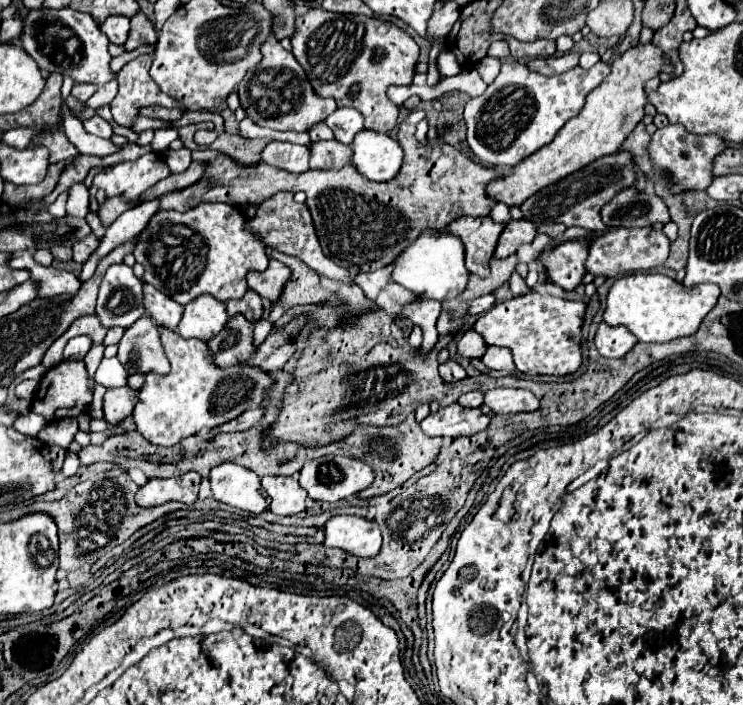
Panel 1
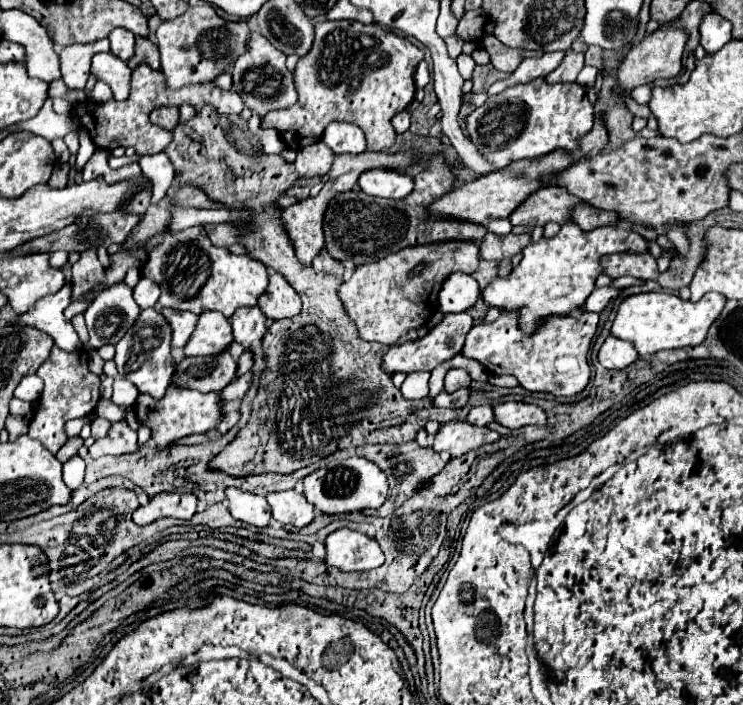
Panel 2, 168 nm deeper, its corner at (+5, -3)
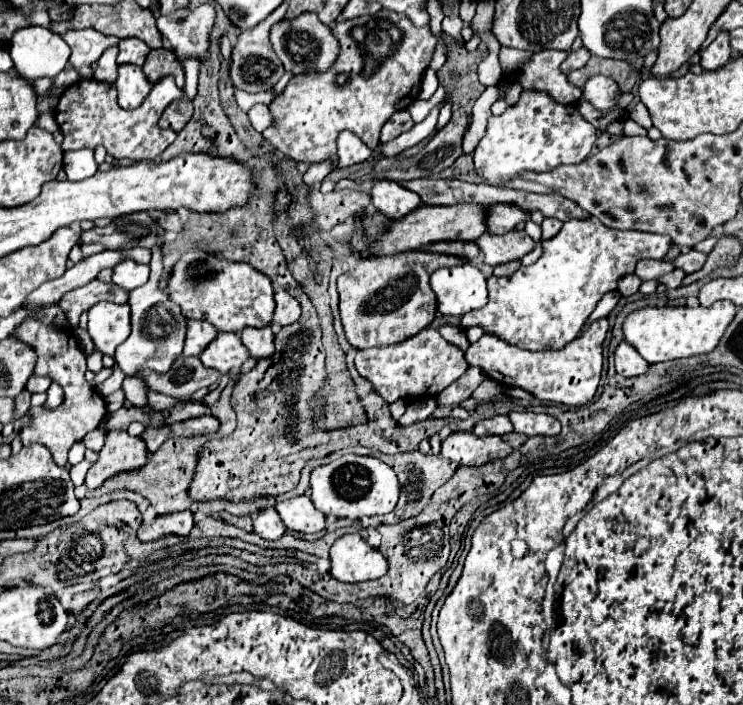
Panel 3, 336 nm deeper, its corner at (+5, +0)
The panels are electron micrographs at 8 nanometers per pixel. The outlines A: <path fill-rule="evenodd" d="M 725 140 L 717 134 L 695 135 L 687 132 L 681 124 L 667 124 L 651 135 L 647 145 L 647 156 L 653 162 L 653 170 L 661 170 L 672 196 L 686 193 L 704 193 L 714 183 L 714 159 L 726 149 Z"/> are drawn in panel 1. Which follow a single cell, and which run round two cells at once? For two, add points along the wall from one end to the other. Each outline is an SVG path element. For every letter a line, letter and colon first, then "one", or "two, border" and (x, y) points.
A: one

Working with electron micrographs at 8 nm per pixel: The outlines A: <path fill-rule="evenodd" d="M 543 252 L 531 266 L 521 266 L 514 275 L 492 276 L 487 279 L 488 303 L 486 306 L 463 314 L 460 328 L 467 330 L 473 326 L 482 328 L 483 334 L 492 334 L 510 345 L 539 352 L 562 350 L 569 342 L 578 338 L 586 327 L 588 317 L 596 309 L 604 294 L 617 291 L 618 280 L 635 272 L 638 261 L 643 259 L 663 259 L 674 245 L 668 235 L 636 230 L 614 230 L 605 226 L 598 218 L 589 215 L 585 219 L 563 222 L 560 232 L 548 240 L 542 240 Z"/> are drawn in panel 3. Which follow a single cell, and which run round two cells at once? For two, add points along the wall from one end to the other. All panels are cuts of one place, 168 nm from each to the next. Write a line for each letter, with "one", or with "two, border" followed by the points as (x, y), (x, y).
A: one

